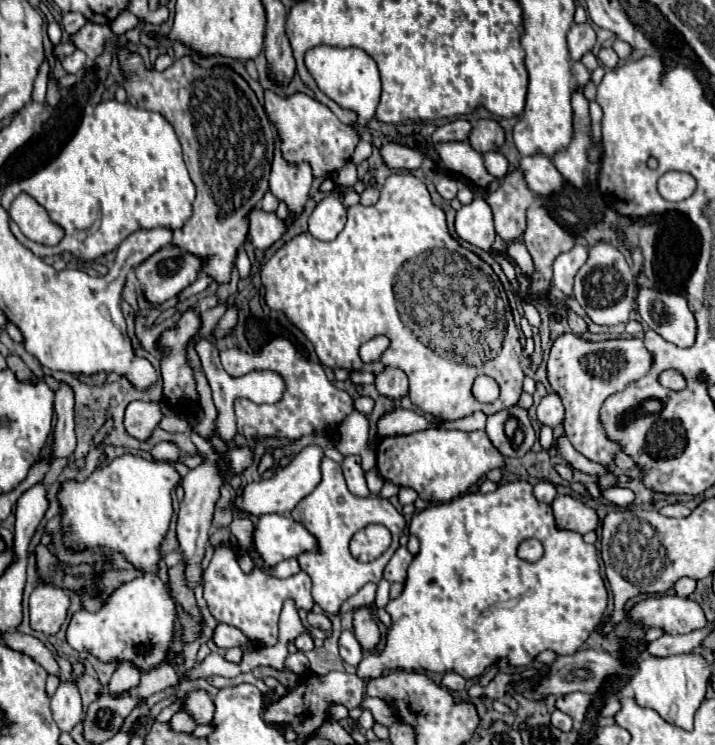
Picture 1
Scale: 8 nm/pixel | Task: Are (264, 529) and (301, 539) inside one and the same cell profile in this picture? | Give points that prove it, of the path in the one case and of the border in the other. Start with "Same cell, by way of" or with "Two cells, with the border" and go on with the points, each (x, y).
Same cell, by way of (284, 533)

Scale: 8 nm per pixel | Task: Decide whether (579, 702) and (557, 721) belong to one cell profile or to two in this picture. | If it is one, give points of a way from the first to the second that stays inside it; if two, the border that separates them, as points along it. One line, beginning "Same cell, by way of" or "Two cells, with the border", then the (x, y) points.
Two cells, with the border (557, 708), (560, 711), (563, 711), (564, 713), (570, 715), (570, 717), (572, 717), (573, 724), (575, 727)

